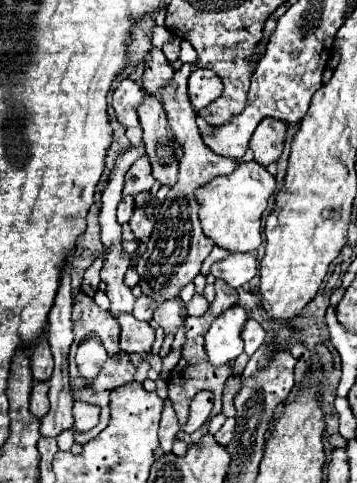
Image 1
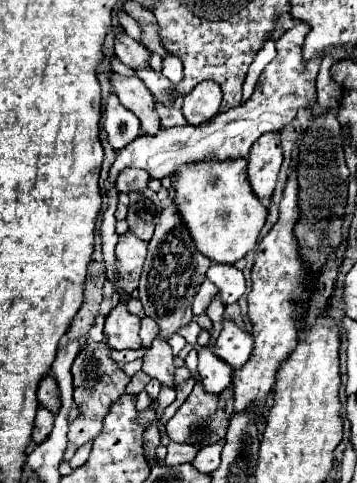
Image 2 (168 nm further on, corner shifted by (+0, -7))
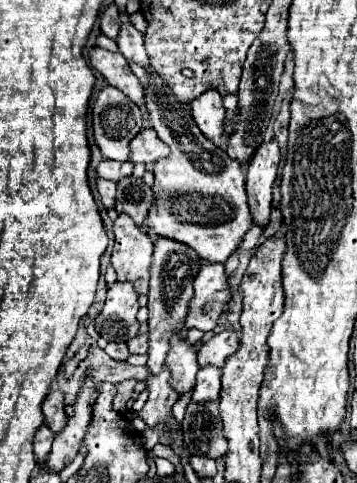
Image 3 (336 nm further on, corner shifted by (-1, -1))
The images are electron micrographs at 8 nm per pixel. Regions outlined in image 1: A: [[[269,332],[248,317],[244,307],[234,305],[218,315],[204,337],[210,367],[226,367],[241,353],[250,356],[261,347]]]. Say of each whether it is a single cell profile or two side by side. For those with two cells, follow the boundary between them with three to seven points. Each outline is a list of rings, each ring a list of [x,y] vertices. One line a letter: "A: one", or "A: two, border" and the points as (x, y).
A: two, border (248, 317), (240, 330), (244, 352)

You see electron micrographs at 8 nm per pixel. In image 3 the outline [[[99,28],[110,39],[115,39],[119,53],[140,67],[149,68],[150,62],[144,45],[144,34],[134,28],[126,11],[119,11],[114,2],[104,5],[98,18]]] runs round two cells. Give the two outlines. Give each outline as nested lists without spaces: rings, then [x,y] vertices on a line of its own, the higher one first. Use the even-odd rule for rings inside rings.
[[[114,2],[102,7],[98,21],[102,33],[106,37],[116,40],[119,32],[119,9]]]
[[[119,11],[119,32],[116,38],[119,53],[140,67],[149,68],[150,62],[144,45],[144,34],[134,28],[126,11]]]

